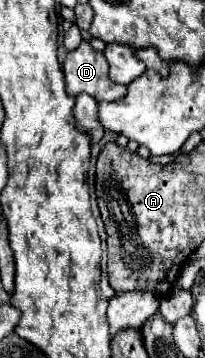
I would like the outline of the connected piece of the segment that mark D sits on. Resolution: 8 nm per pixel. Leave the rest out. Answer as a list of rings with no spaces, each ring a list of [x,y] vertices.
[[[89,41],[67,53],[63,61],[63,73],[67,83],[67,93],[77,97],[79,93],[89,93],[95,101],[119,101],[125,93],[125,85],[115,85],[107,77],[107,61],[103,53],[95,51]]]

